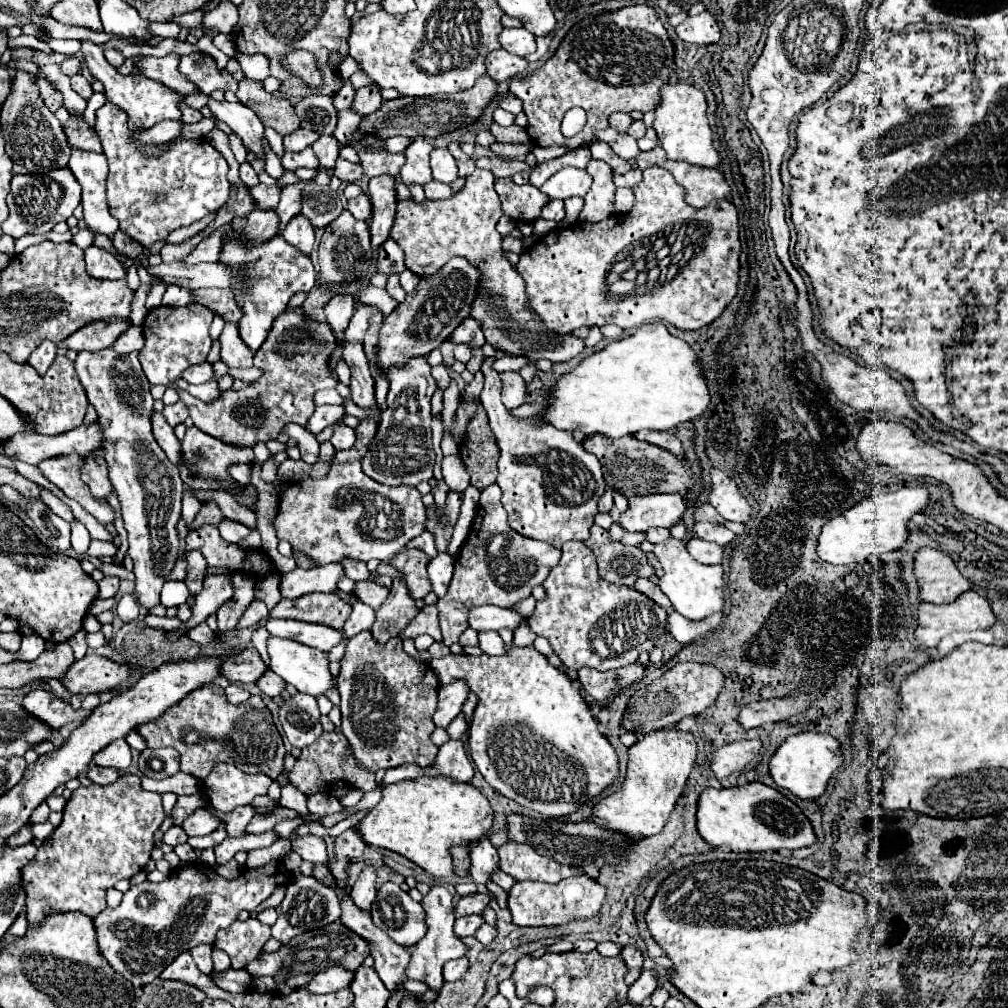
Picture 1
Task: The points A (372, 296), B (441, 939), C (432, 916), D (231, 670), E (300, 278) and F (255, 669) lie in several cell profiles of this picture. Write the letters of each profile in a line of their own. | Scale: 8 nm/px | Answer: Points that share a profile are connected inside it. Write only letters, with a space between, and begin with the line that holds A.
A
B C
D F
E

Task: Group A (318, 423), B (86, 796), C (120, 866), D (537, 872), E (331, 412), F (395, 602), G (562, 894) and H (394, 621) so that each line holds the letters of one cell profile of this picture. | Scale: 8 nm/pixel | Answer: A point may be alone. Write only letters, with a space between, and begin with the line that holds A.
A E
B C
D
F H
G

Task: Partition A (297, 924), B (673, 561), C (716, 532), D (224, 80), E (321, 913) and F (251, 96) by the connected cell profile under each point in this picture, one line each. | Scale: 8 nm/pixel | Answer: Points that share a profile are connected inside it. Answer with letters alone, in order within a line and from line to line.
A E
B
C
D
F

